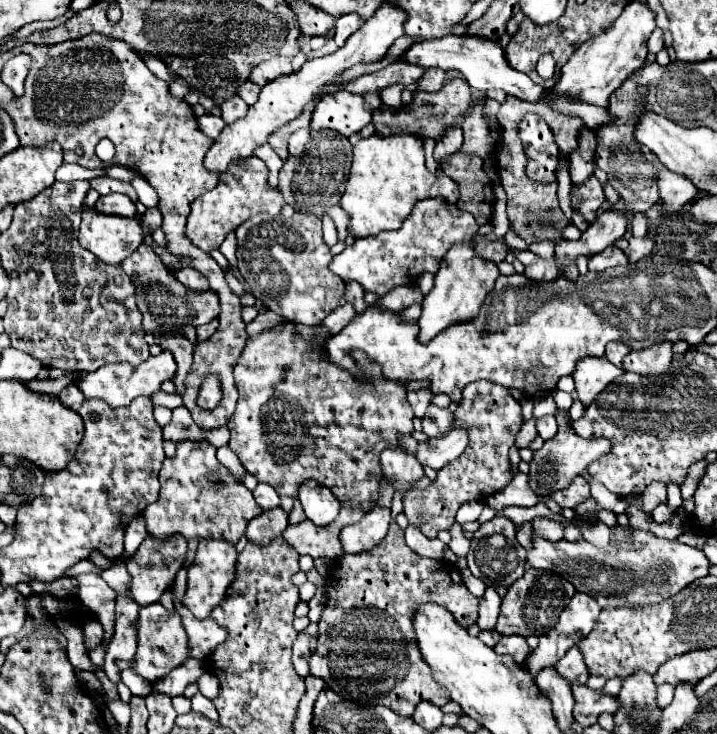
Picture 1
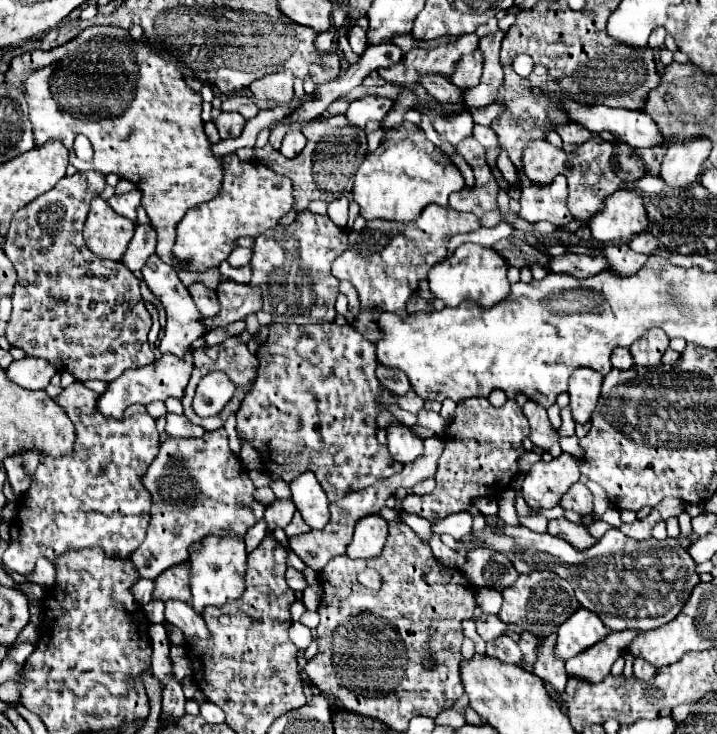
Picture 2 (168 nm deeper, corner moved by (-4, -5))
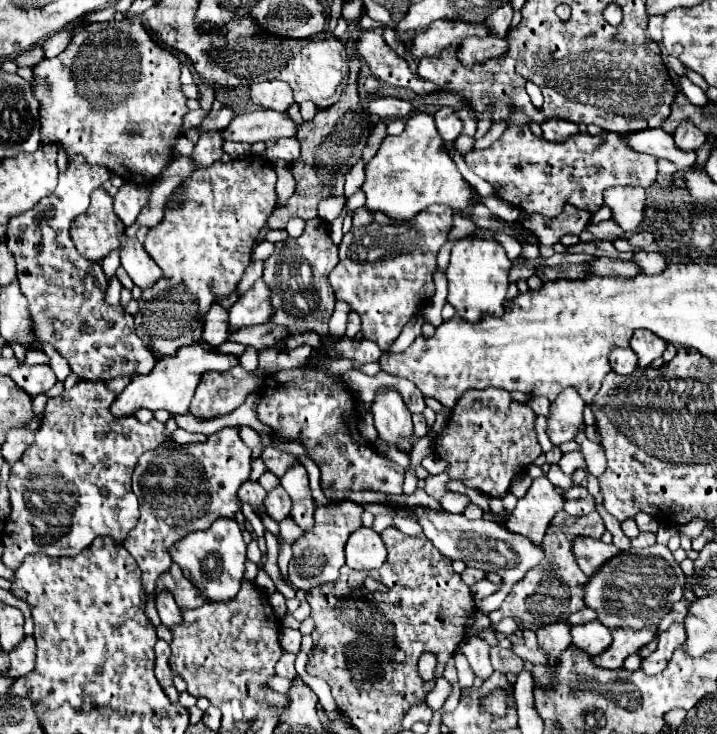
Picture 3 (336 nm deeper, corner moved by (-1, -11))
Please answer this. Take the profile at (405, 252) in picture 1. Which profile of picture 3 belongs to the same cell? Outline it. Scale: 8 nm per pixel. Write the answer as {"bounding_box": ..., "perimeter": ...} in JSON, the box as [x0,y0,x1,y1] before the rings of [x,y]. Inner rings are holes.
{"bounding_box":[328,207,454,351],"perimeter":[[[428,207],[406,223],[382,215],[378,217],[378,231],[364,231],[376,223],[372,211],[368,211],[368,215],[352,213],[354,225],[342,239],[340,261],[328,279],[336,297],[360,315],[362,335],[378,343],[382,351],[396,341],[402,327],[418,315],[422,303],[428,303],[434,295],[436,255],[448,239],[452,217],[454,211],[450,211],[450,207]]]}

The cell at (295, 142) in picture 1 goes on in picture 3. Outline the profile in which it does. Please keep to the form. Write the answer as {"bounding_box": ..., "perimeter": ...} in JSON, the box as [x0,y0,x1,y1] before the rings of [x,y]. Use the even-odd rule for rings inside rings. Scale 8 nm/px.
{"bounding_box":[266,139,300,163],"perimeter":[[[278,139],[274,145],[266,147],[266,159],[284,159],[288,163],[294,163],[300,157],[300,143],[298,139]]]}

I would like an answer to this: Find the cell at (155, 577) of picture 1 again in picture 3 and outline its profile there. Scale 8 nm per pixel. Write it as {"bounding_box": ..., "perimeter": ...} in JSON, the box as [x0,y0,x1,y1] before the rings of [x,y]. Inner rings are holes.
{"bounding_box":[156,563,206,609],"perimeter":[[[172,563],[170,571],[166,571],[166,575],[162,575],[162,579],[158,579],[156,591],[162,591],[162,589],[170,589],[178,607],[182,607],[182,609],[184,607],[186,609],[196,609],[196,607],[206,603],[206,599],[202,599],[200,591],[182,575],[182,571],[176,563]]]}

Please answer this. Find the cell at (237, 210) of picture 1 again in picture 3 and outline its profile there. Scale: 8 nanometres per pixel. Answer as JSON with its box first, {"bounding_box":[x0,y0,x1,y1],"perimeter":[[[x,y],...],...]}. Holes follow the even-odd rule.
{"bounding_box":[134,157,276,355],"perimeter":[[[256,157],[234,159],[228,163],[212,163],[206,169],[192,171],[184,183],[184,201],[176,209],[166,209],[164,219],[152,227],[146,235],[144,249],[162,269],[162,285],[164,289],[156,299],[146,299],[146,293],[138,301],[138,313],[134,315],[134,323],[138,323],[138,337],[146,341],[152,353],[170,355],[178,351],[182,345],[192,345],[202,339],[202,327],[206,311],[210,311],[210,303],[216,303],[220,297],[228,297],[236,291],[244,269],[250,263],[254,239],[260,229],[266,225],[268,217],[276,209],[276,171],[270,163],[260,161]]]}

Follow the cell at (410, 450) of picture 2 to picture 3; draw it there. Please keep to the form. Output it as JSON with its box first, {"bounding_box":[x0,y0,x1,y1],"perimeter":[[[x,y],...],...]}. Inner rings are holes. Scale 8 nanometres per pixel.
{"bounding_box":[372,389,412,445],"perimeter":[[[378,389],[372,401],[372,415],[380,439],[386,443],[394,445],[398,437],[412,435],[412,413],[396,389]]]}

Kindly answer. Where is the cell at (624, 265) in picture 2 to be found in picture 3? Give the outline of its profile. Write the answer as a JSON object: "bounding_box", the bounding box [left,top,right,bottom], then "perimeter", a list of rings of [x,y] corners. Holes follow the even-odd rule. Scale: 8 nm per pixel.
{"bounding_box":[634,251,666,275],"perimeter":[[[636,251],[634,261],[644,269],[646,275],[656,275],[666,269],[666,257],[662,253],[648,253],[648,251]]]}

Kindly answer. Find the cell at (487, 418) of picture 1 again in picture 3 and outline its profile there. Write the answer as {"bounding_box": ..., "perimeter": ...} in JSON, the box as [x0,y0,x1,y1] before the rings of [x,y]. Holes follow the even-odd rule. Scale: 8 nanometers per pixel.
{"bounding_box":[424,387,542,501],"perimeter":[[[494,387],[466,391],[466,395],[456,403],[448,425],[434,441],[434,451],[450,465],[450,469],[442,475],[424,479],[424,491],[438,501],[446,493],[446,483],[456,479],[488,497],[506,497],[512,477],[526,471],[526,467],[542,453],[534,421],[536,413],[528,405],[514,401],[508,391]]]}

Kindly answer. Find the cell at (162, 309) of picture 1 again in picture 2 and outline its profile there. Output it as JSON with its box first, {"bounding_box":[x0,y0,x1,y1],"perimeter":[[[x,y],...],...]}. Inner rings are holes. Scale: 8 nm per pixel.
{"bounding_box":[205,281,261,329],"perimeter":[[[225,281],[217,287],[217,297],[221,305],[221,313],[213,317],[213,321],[205,321],[207,329],[225,327],[233,321],[247,317],[249,313],[257,313],[261,309],[261,291],[243,283]]]}

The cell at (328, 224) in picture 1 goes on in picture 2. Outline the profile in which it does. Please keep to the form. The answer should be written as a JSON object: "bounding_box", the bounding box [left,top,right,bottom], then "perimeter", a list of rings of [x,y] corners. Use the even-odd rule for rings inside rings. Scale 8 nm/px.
{"bounding_box":[327,199,349,227],"perimeter":[[[335,199],[335,201],[329,203],[327,215],[331,217],[331,221],[337,227],[345,227],[347,225],[347,213],[349,213],[349,201],[347,199]]]}

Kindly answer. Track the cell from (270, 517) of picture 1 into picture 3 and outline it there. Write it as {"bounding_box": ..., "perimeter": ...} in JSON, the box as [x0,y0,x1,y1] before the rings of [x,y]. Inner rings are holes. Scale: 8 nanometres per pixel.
{"bounding_box":[264,485,290,521],"perimeter":[[[278,485],[276,489],[268,491],[266,495],[266,503],[264,503],[268,515],[274,519],[274,521],[282,521],[290,515],[290,497],[286,495],[286,491],[282,491],[282,487]]]}

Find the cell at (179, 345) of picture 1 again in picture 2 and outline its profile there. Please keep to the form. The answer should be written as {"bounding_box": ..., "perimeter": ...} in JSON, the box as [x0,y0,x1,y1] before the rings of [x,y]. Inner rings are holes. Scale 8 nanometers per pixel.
{"bounding_box":[141,255,205,357],"perimeter":[[[151,255],[147,259],[147,263],[141,269],[141,275],[143,275],[143,281],[159,297],[159,301],[163,303],[163,307],[167,311],[167,325],[165,325],[165,335],[159,343],[159,351],[161,353],[173,353],[177,357],[185,357],[185,353],[191,349],[191,343],[197,337],[205,335],[205,327],[199,323],[199,313],[197,313],[197,307],[193,305],[193,299],[191,299],[187,287],[181,283],[175,269],[167,263],[163,263],[157,255]]]}

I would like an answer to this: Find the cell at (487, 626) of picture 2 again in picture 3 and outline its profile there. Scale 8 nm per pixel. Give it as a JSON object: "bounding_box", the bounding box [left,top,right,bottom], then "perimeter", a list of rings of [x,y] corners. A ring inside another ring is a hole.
{"bounding_box":[460,635,492,679],"perimeter":[[[468,635],[466,637],[466,645],[460,647],[462,653],[466,655],[468,663],[470,663],[470,669],[476,677],[480,679],[488,679],[492,675],[492,665],[490,665],[490,645],[486,645],[482,639],[478,639],[476,635]]]}

